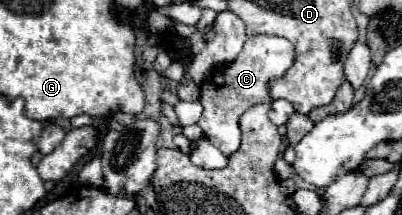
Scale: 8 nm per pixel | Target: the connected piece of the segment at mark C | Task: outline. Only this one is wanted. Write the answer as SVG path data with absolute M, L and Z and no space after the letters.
M266 34L250 36L234 62L226 64L222 70L210 74L202 82L200 104L204 106L204 112L202 112L202 118L198 120L198 126L202 128L204 136L224 156L232 156L238 150L238 146L242 144L242 130L238 126L240 116L250 106L274 102L274 98L270 98L268 82L272 78L282 78L282 74L286 74L286 70L294 64L294 60L296 60L294 46L286 38L266 36Z

